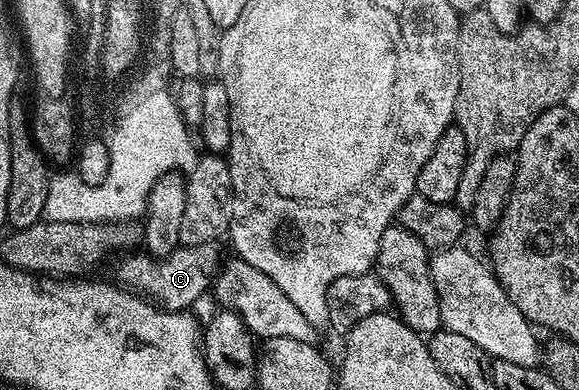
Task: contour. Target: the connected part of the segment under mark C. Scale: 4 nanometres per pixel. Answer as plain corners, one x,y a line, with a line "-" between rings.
216,244
212,245
181,245
173,253
167,255
161,260
149,256
145,251
133,253
130,257
125,257
121,261
121,266
117,269
116,280
122,286
128,287
141,294
146,299
152,299
160,308
171,309
174,311
185,311
193,305
205,292
210,292
211,286
217,280
217,274
223,268
223,256
217,250

